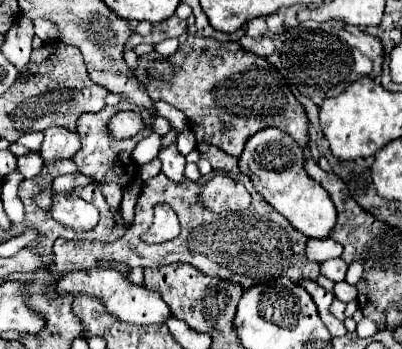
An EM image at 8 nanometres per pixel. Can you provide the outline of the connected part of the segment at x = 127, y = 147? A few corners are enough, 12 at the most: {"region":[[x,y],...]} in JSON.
{"region":[[131,102],[77,120],[77,170],[99,184],[129,186],[135,140],[111,142],[107,122]]}

